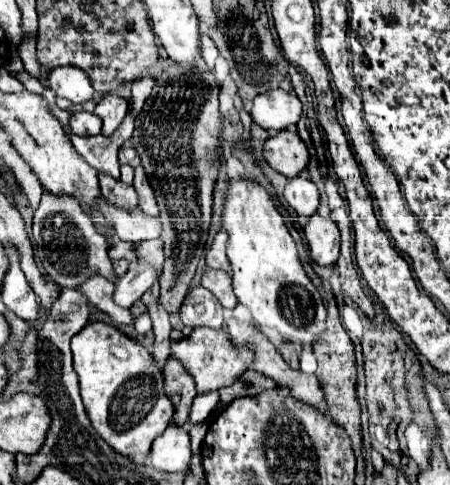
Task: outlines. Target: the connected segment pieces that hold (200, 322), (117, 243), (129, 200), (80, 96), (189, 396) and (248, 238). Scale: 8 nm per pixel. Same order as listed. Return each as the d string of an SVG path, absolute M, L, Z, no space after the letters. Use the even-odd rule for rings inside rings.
M202 285L188 291L184 305L180 309L180 319L190 329L198 329L198 327L222 329L224 323L222 307L218 305L218 299L214 299L214 295Z
M114 239L114 243L112 243L112 249L110 249L110 259L112 261L118 261L118 259L126 259L128 263L132 263L132 261L136 261L136 253L134 253L134 247L132 247L132 243L126 243L126 241L122 241L122 239Z
M100 173L100 189L102 189L102 195L120 209L132 211L138 205L136 191L132 185L122 185L122 181L114 181L104 173Z
M62 67L50 71L46 79L46 87L54 89L58 97L66 97L78 105L94 99L96 93L90 83L90 77L78 67Z
M168 359L164 367L164 391L174 405L172 425L182 427L188 421L188 413L192 399L196 397L196 389L194 389L194 379L174 359Z
M240 179L232 181L226 191L226 203L222 213L222 223L228 229L228 259L232 265L232 277L234 277L234 293L238 301L250 309L252 321L260 329L276 329L284 341L294 343L296 349L302 349L306 345L314 347L314 343L320 339L320 335L326 331L326 307L322 303L322 297L318 289L308 279L302 261L296 251L296 243L274 207L270 195L252 179Z

